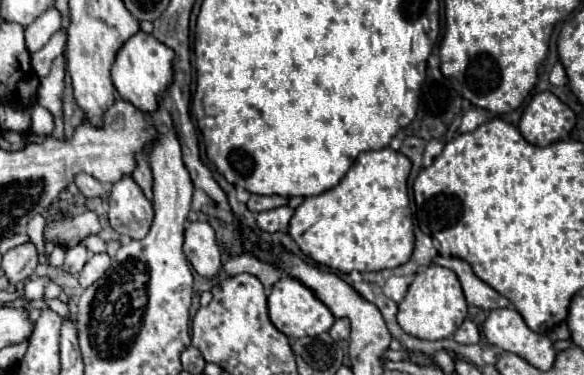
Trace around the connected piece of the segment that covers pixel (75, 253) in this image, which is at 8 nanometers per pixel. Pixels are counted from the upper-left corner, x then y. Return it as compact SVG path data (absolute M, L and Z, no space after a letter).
M80 243L80 245L76 245L76 247L72 247L72 249L66 251L66 259L64 259L62 269L66 273L70 273L70 275L76 275L76 273L82 271L86 259L88 259L88 249Z

